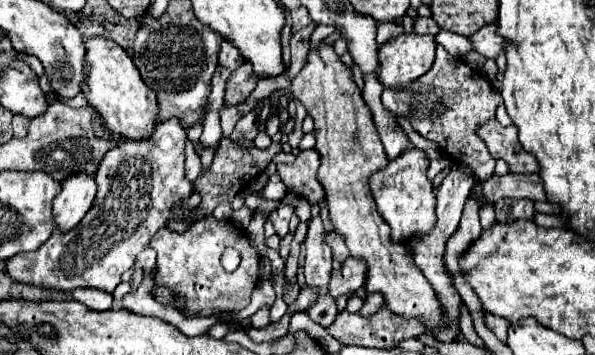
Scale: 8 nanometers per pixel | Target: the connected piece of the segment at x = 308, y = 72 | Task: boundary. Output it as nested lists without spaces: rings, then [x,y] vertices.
[[[319,42],[317,48],[309,48],[307,64],[293,78],[291,86],[279,89],[269,97],[271,108],[266,122],[266,133],[272,137],[280,127],[277,115],[280,96],[295,96],[315,122],[315,150],[321,156],[317,172],[319,182],[327,192],[329,214],[335,230],[345,238],[345,244],[353,258],[367,262],[367,292],[379,292],[391,312],[403,318],[417,318],[427,326],[427,332],[435,332],[441,326],[441,304],[431,284],[415,266],[413,256],[405,256],[405,248],[389,244],[389,226],[381,220],[373,204],[369,190],[369,176],[383,170],[389,158],[383,152],[383,144],[377,136],[371,112],[361,98],[359,86],[353,82],[351,68],[341,62],[331,44]]]

